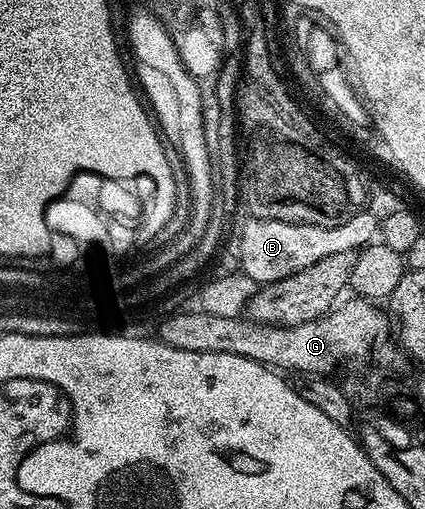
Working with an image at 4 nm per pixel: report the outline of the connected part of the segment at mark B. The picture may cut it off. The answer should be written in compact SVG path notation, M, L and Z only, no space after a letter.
M360 211L354 213L349 220L333 227L258 219L248 222L239 237L238 268L245 275L249 275L249 279L253 279L256 286L262 287L285 279L305 267L313 267L317 259L337 255L337 251L358 251L364 245L372 244L377 237L380 220L366 211Z

